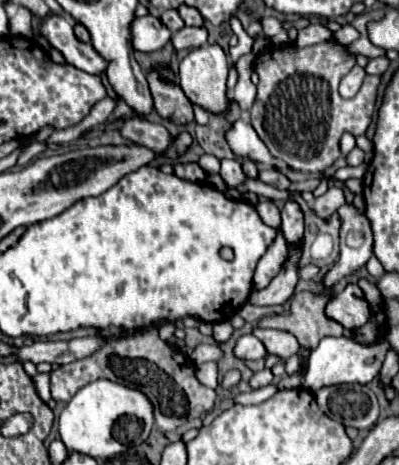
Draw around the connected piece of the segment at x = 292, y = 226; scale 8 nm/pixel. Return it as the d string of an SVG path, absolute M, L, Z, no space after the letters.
M287 202L285 208L281 210L281 232L285 236L285 240L289 242L289 246L293 248L301 248L301 238L303 238L303 212L299 210L299 206L295 202Z

